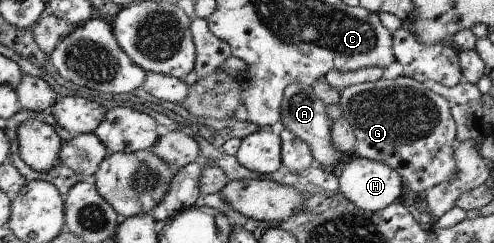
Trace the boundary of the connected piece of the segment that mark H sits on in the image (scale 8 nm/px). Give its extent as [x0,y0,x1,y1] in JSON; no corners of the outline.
[337,154,402,211]

